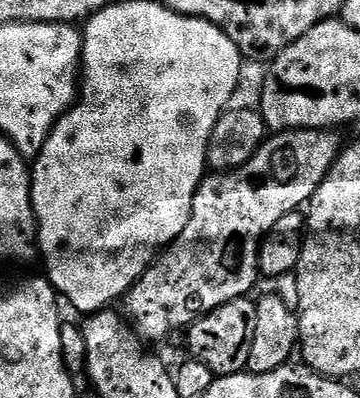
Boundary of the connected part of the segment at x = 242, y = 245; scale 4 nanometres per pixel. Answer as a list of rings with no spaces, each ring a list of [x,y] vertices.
[[[307,129],[305,131],[280,131],[271,134],[256,149],[256,153],[244,165],[231,171],[210,173],[202,180],[192,201],[192,213],[188,225],[169,247],[159,254],[150,268],[135,281],[125,296],[129,318],[143,340],[151,344],[169,337],[173,331],[189,328],[202,315],[216,310],[233,299],[244,299],[260,280],[258,253],[267,233],[288,213],[305,208],[318,186],[326,180],[326,174],[334,168],[344,142],[337,130]]]

